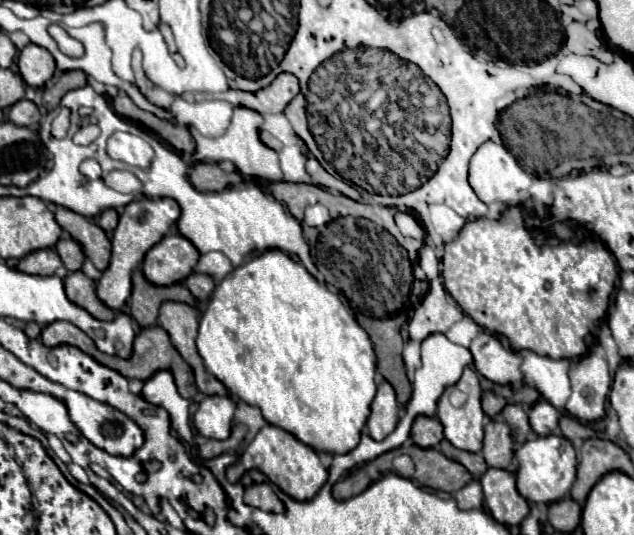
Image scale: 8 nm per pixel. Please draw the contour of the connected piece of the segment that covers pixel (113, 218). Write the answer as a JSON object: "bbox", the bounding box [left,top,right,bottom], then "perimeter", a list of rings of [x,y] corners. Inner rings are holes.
{"bbox":[98,209,118,233],"perimeter":[[[106,209],[106,211],[100,215],[98,225],[100,225],[106,233],[114,231],[114,229],[116,229],[116,225],[118,225],[118,213],[116,213],[114,209]]]}

